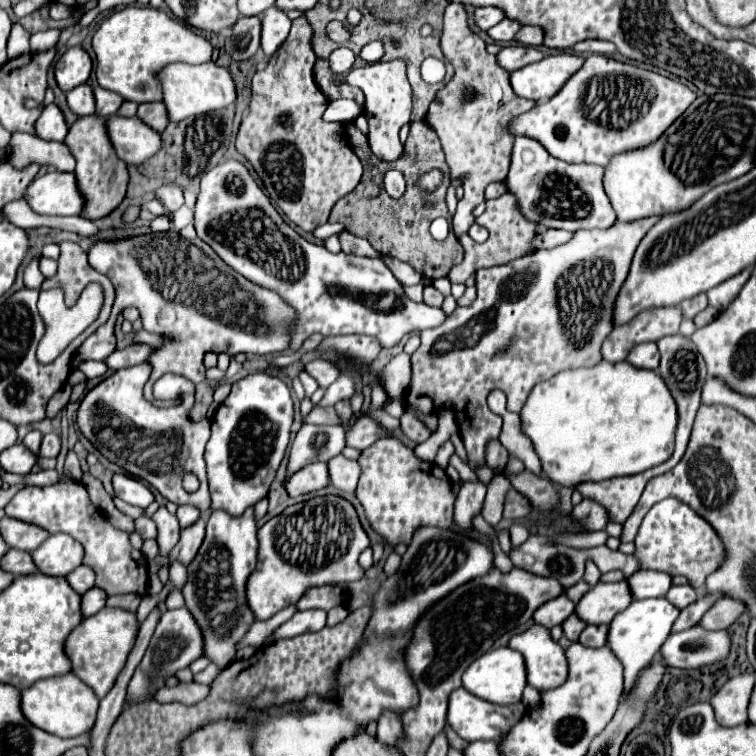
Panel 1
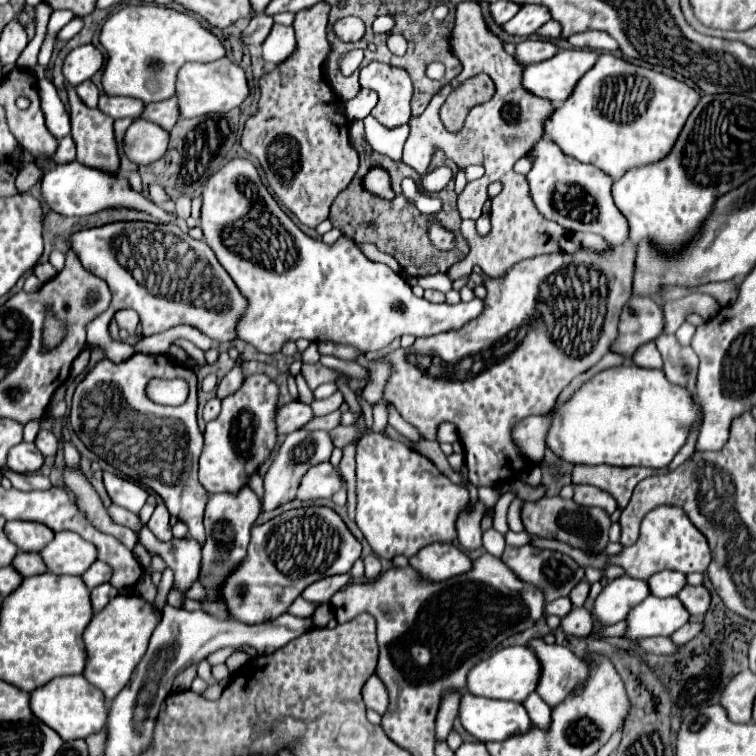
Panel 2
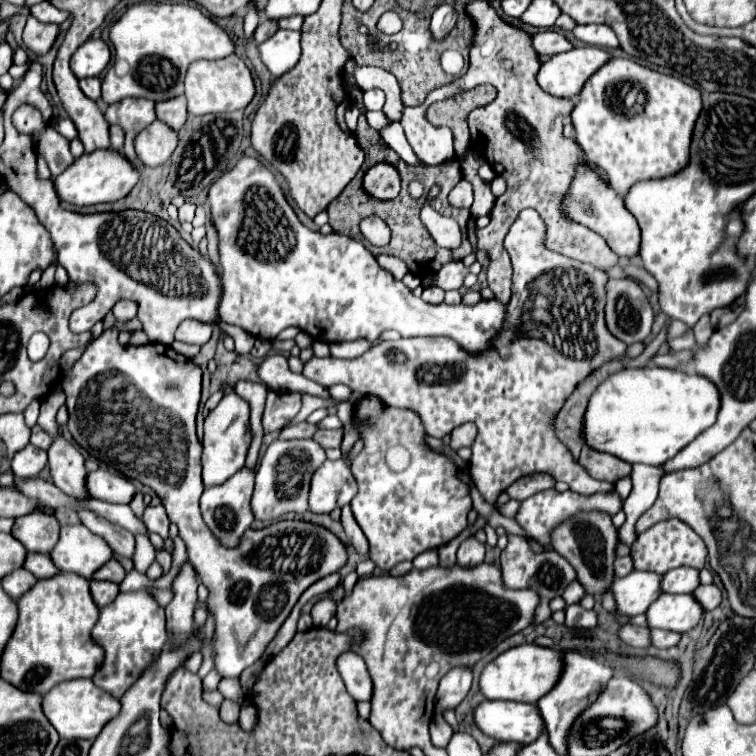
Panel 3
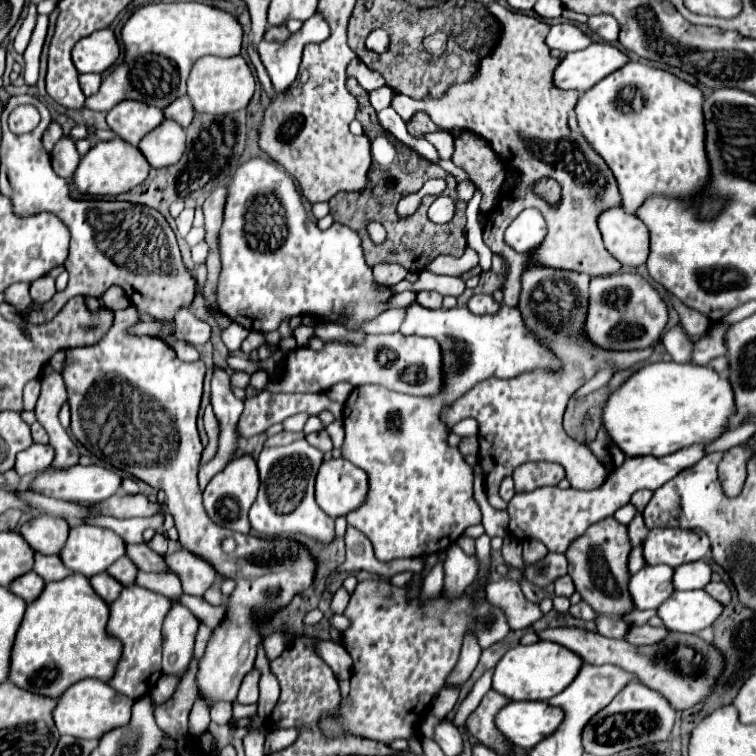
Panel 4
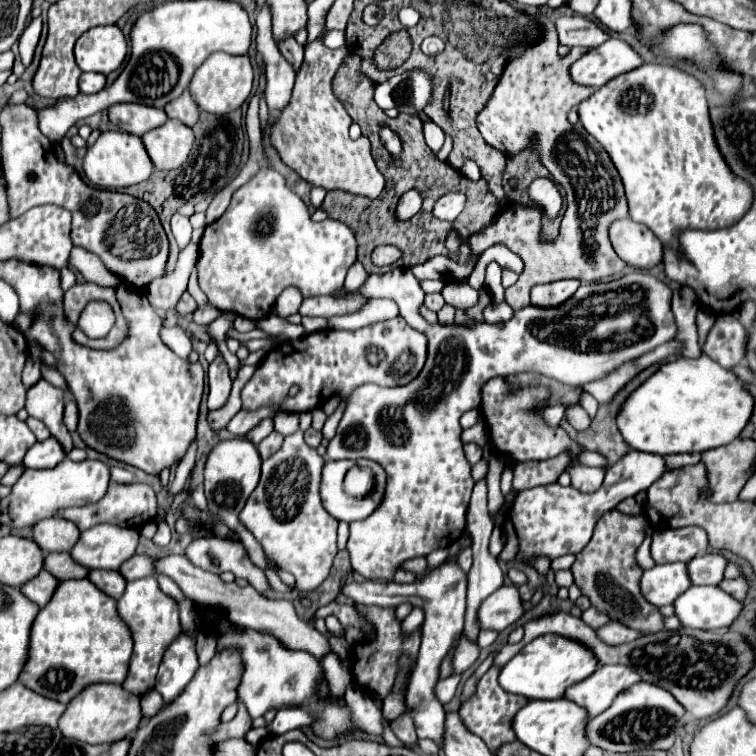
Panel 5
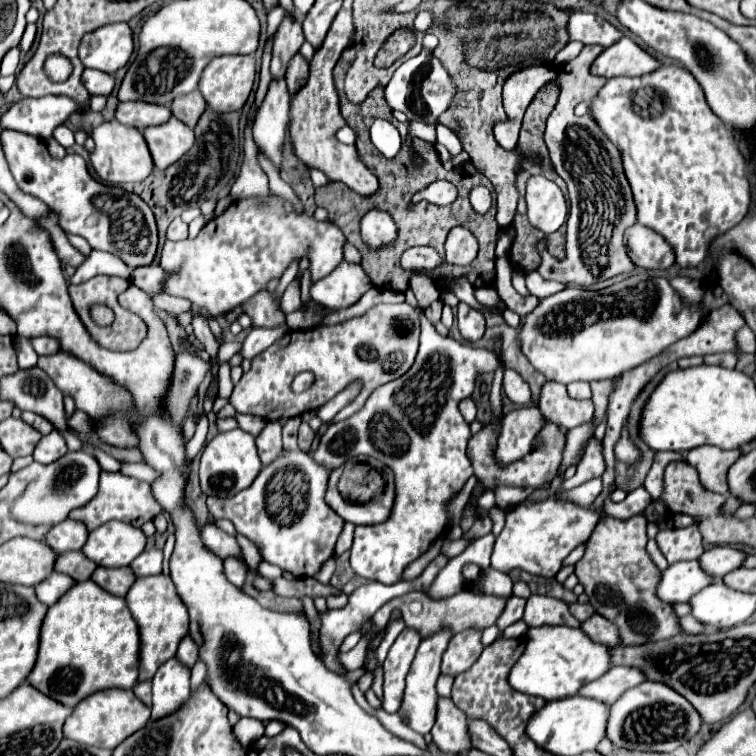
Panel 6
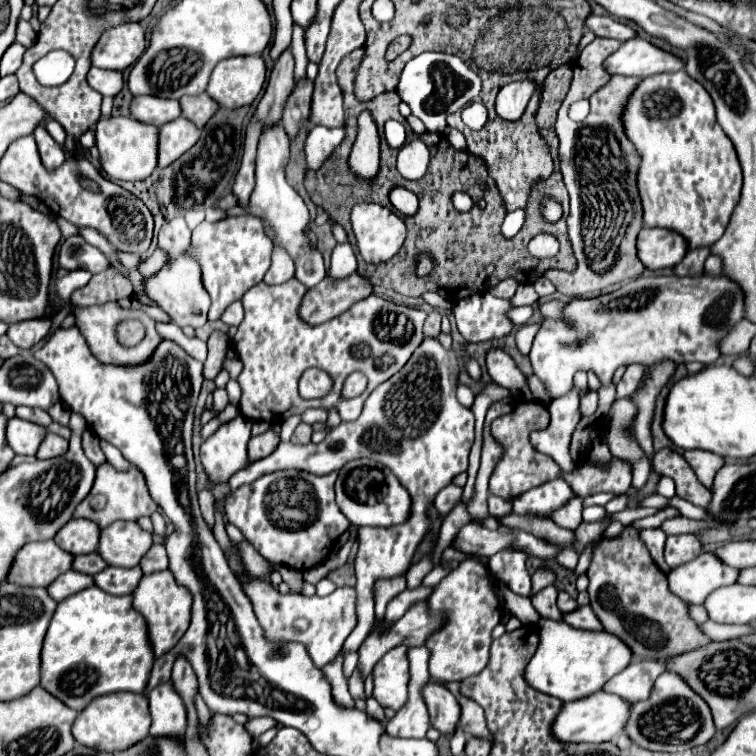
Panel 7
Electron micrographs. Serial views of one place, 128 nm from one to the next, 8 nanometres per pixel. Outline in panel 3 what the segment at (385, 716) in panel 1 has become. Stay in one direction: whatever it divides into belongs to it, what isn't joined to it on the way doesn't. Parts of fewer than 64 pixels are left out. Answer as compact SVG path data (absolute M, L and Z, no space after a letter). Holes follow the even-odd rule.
M344 652L336 658L336 668L346 684L348 694L354 700L370 700L372 696L372 680L368 676L364 660L354 652Z

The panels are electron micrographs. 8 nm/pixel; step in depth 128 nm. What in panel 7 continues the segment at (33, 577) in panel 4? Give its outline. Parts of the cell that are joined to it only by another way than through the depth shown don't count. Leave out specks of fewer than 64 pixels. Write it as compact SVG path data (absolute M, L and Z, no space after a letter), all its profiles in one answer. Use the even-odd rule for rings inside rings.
M70 570L70 572L64 572L64 576L58 576L58 578L48 586L48 594L50 594L54 600L62 602L62 600L66 600L68 596L78 594L78 592L82 592L82 588L90 588L90 586L94 586L94 578L92 578L92 576Z

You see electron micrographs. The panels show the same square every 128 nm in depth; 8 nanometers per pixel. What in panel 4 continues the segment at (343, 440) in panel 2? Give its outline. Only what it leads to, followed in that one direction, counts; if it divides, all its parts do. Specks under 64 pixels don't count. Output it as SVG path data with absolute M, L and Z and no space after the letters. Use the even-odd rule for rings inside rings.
M326 430L308 434L306 440L308 440L314 448L318 448L318 450L322 450L322 452L330 452L330 450L332 450L332 440L330 440L330 436L326 434Z

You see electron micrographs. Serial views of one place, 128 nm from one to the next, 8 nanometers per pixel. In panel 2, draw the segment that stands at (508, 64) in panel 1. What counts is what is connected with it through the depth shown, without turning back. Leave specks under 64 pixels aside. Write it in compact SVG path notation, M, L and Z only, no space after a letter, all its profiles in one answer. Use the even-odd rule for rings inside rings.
M528 38L528 40L522 40L520 44L516 44L516 60L522 62L524 66L548 60L556 52L558 52L558 46L544 38Z

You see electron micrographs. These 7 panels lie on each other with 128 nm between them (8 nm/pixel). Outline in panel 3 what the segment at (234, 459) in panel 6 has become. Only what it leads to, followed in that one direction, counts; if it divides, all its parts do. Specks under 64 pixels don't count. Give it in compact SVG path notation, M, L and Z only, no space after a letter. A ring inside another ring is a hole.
M244 466L234 476L230 476L224 484L206 488L202 498L200 498L204 522L214 532L214 536L218 536L224 542L224 546L236 546L240 536L244 534L244 530L248 530L250 524L254 522L254 516L250 510L250 498L254 492L254 476L256 476L254 470Z

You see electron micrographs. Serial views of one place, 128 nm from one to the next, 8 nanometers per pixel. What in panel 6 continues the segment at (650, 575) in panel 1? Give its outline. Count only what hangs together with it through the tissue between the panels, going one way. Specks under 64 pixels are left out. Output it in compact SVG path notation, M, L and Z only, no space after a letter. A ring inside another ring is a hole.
M712 546L700 556L700 564L704 564L704 570L710 572L716 578L726 576L728 572L740 568L744 560L748 558L746 552L734 548L734 546Z

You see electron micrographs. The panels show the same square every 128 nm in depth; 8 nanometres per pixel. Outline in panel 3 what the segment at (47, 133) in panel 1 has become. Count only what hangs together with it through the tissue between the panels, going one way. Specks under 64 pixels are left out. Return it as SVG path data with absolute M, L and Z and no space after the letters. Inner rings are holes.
M54 118L52 120L52 126L54 126L54 130L58 130L64 138L68 138L68 140L74 140L76 136L78 136L78 130L76 130L76 126L72 124L72 120L70 118Z

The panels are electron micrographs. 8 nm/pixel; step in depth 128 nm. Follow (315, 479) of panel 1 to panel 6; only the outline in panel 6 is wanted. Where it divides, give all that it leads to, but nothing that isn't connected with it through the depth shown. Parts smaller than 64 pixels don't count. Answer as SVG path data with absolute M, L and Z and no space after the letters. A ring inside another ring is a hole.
M382 466L382 476L386 480L384 492L380 496L374 496L368 502L348 502L342 498L338 492L338 480L342 476L342 468L330 472L330 482L328 482L328 492L326 500L328 504L346 520L352 524L362 524L362 526L372 526L388 520L392 506L394 506L394 474L388 466Z

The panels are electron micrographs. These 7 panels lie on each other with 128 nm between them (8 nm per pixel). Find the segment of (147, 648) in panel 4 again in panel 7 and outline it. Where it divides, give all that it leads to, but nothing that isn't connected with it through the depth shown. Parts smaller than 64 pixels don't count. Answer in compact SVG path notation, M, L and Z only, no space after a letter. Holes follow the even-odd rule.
M164 570L164 572L154 572L144 576L136 592L132 594L132 598L134 598L134 608L146 618L150 642L158 658L162 656L162 652L168 652L170 648L174 648L180 636L184 636L184 632L188 630L188 624L192 618L192 594L188 592L188 588L176 582L170 570Z

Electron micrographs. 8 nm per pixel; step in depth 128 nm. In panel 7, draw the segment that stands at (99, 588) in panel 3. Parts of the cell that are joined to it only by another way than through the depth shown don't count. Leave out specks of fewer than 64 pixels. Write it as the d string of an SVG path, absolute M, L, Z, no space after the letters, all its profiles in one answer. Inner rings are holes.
M108 566L104 572L94 576L94 582L98 588L102 588L108 594L116 594L116 596L124 596L124 594L132 594L142 578L142 568L134 566L134 568L114 568Z

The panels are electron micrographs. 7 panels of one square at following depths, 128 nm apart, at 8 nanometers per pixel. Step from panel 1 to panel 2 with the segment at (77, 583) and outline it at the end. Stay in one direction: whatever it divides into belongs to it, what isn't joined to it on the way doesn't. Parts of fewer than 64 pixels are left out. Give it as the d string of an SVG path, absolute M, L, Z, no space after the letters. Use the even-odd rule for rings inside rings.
M98 560L96 564L92 564L92 568L88 568L88 572L84 572L82 580L88 588L94 588L94 586L100 586L100 584L108 582L110 578L112 578L112 568Z

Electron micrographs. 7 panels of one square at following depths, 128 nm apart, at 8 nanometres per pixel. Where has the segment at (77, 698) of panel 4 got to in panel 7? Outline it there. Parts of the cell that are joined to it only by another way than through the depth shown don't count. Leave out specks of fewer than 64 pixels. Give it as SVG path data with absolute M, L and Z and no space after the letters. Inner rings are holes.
M114 692L92 700L92 704L88 704L88 708L78 714L76 724L72 726L72 734L80 744L88 748L96 748L102 752L120 752L148 736L150 720L152 718L148 710L148 698L144 694Z

